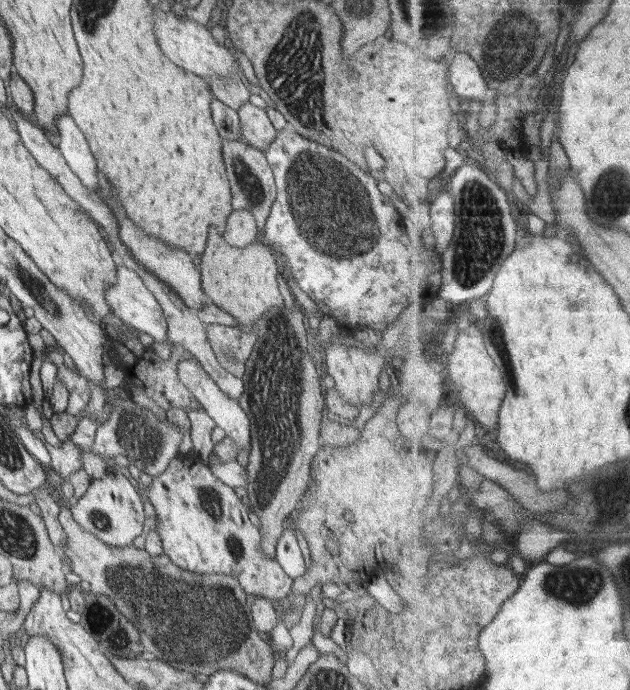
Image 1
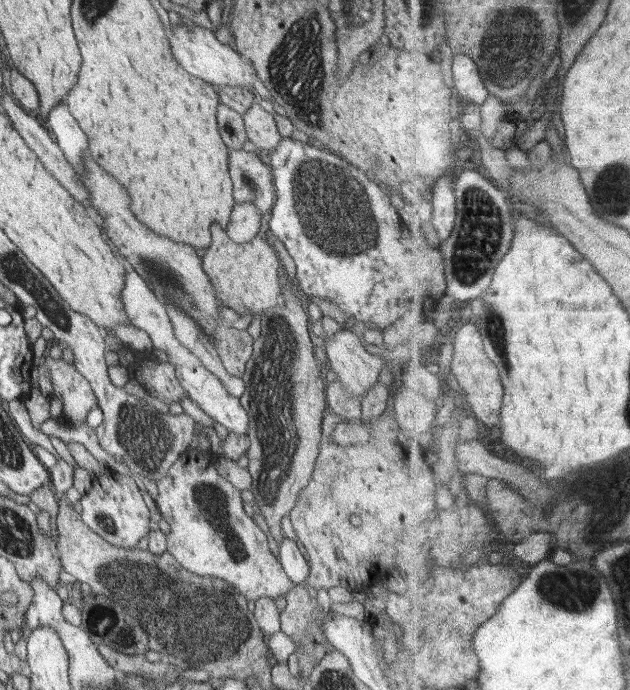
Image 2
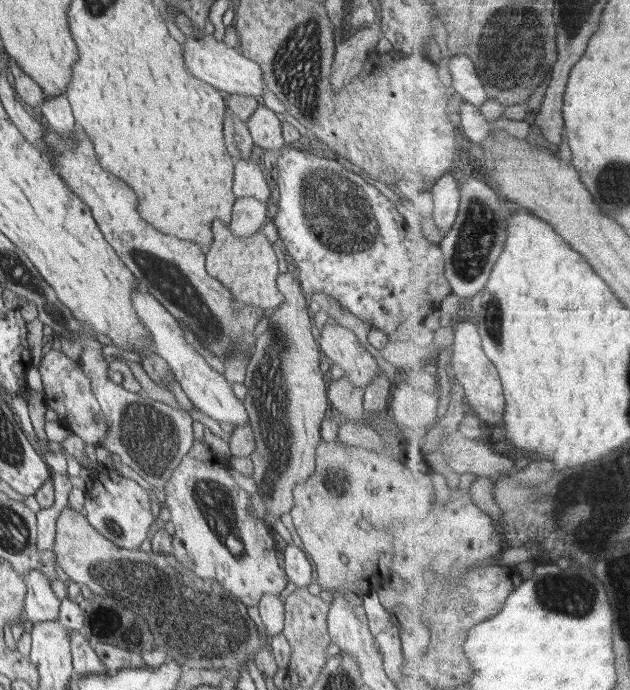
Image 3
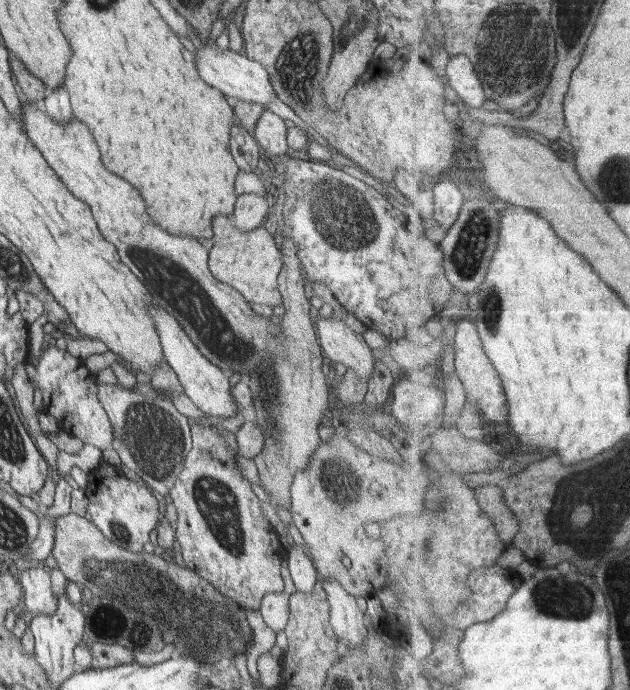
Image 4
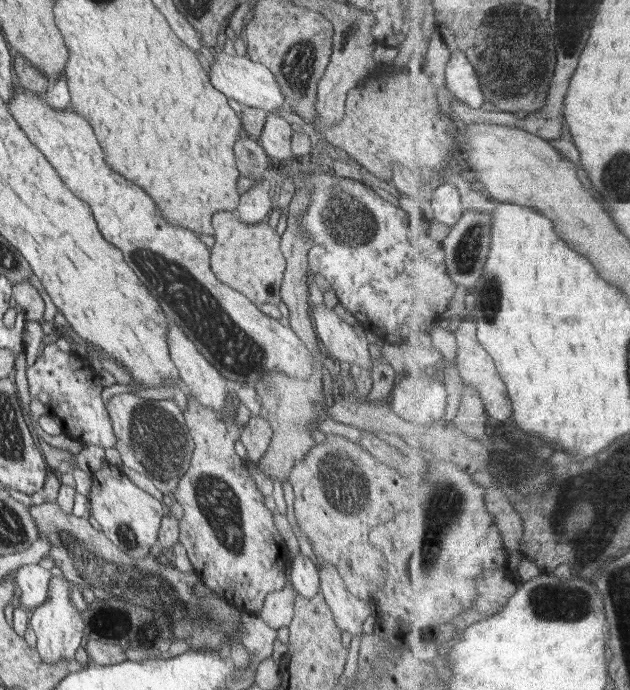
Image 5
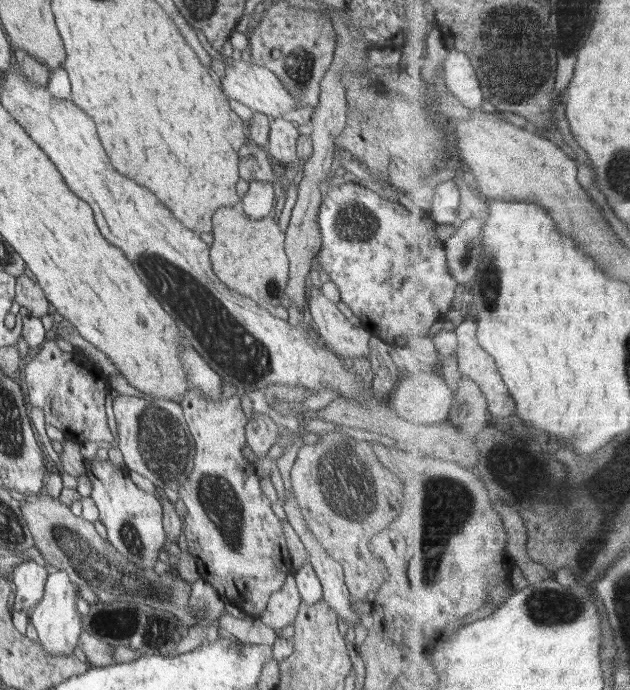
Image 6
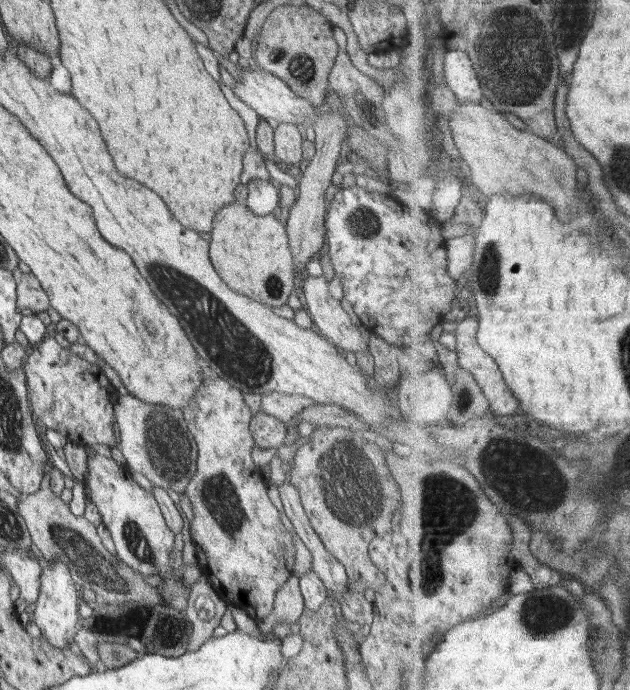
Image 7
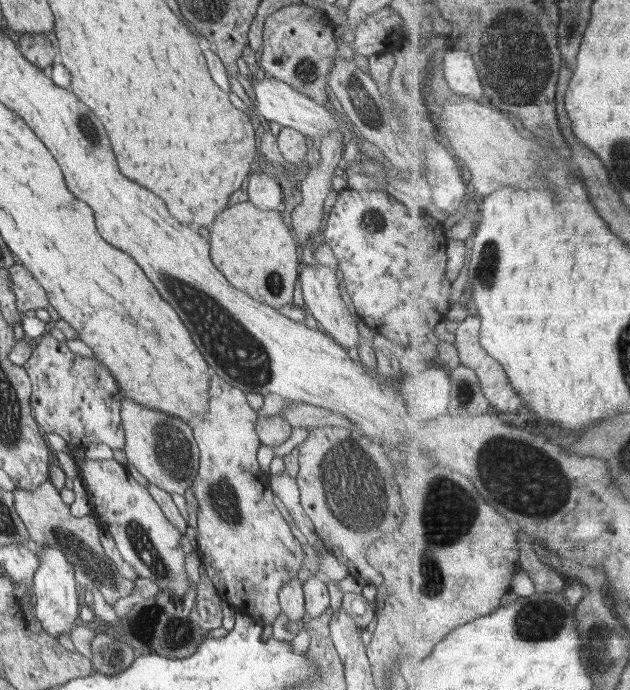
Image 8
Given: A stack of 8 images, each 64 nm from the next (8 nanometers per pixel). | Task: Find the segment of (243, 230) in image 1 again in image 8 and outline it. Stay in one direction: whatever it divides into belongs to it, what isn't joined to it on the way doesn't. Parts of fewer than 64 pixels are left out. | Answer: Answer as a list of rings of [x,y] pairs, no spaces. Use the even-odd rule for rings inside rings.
[[[264,168],[262,171],[256,171],[249,176],[249,185],[247,194],[249,201],[260,210],[281,209],[281,185],[276,179],[269,175]]]

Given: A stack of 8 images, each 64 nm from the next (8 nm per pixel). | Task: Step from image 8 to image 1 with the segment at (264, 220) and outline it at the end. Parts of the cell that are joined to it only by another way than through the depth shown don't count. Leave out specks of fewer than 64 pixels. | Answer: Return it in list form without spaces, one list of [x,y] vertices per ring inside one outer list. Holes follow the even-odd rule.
[[[211,227],[208,242],[202,252],[199,264],[202,290],[207,300],[230,314],[240,322],[241,328],[256,329],[256,322],[270,308],[284,307],[284,300],[278,286],[279,264],[274,250],[264,241],[254,240],[248,246],[235,247],[228,244],[223,233],[216,227]]]

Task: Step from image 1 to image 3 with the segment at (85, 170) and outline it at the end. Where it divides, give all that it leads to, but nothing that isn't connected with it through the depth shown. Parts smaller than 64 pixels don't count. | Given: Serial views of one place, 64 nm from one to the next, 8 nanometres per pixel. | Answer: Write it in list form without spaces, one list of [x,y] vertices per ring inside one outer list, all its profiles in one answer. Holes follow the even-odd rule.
[[[64,94],[45,99],[38,112],[42,114],[48,126],[60,136],[72,140],[72,136],[78,132],[78,126],[76,126],[76,120],[72,116],[68,98]]]

